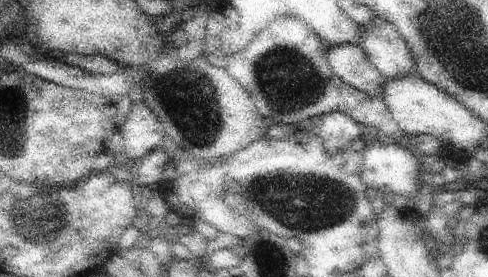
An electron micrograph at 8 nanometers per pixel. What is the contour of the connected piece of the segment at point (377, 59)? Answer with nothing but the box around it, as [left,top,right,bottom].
[357,17,415,77]

